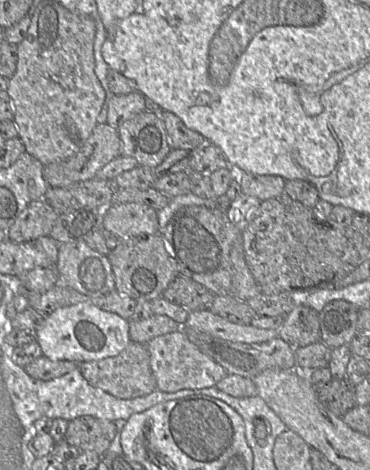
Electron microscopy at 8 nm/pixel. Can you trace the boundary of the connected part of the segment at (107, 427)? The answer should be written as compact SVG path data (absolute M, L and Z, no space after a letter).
M80 416L68 421L64 439L79 451L107 452L116 434L114 421L93 416Z

